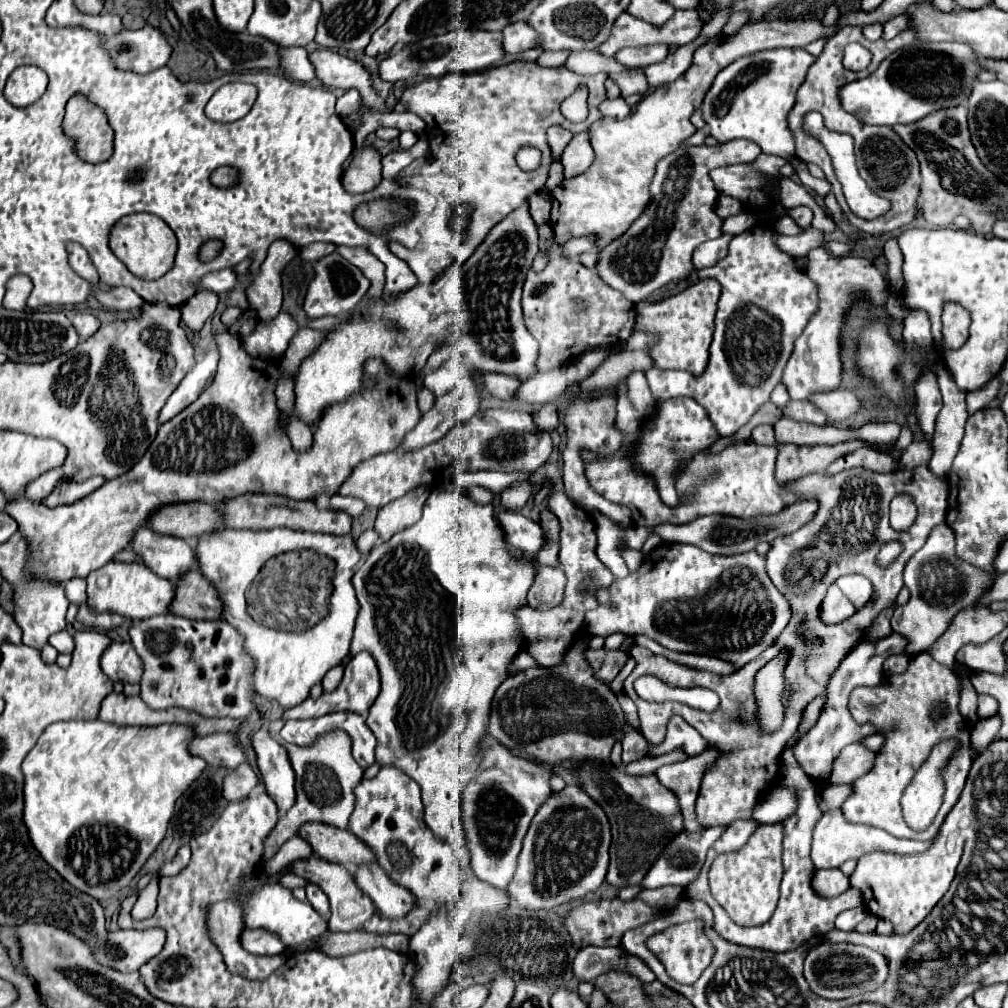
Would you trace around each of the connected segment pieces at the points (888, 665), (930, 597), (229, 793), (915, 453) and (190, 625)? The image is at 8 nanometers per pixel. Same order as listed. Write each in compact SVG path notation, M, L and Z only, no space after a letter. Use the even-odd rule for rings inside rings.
M897 654L897 656L889 656L885 662L883 662L883 668L887 672L887 676L893 676L893 674L901 674L907 670L907 664L909 664L909 658L905 654Z
M945 524L935 526L935 530L929 534L925 546L911 556L911 560L905 565L905 586L911 590L909 604L897 608L897 614L891 618L893 632L907 638L907 656L915 656L921 652L927 652L933 642L947 630L953 616L967 604L971 604L975 598L981 596L985 586L991 582L991 574L975 568L967 562L963 562L955 554L955 536L953 530ZM931 572L931 576L925 576ZM921 580L933 580L931 584Z
M243 764L239 766L237 770L233 770L225 782L223 782L223 796L229 800L229 802L239 802L241 798L247 798L249 792L259 784L259 776L257 772L249 766L249 764Z
M911 442L899 456L901 466L905 468L913 468L919 466L923 462L927 462L931 458L931 446L927 442Z
M161 614L147 620L137 620L129 626L129 638L139 658L145 662L141 680L141 698L153 710L183 708L205 718L247 718L257 706L253 702L253 670L255 662L243 648L241 634L225 620L189 620L175 614Z

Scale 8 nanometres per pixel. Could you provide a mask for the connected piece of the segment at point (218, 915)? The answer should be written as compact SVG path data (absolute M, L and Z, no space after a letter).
M225 900L225 902L213 904L211 912L209 912L209 928L211 928L213 942L219 946L221 954L225 958L225 964L233 974L241 974L241 976L245 976L249 980L263 980L269 974L273 974L279 966L283 966L283 962L287 960L287 956L283 956L283 954L259 956L259 954L249 954L247 950L243 950L243 946L241 946L241 930L245 930L245 924L243 924L243 904L241 902Z

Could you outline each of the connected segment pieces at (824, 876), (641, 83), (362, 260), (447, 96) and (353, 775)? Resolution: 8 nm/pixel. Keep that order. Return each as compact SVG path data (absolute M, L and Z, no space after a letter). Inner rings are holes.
M837 868L817 870L813 876L813 888L817 894L825 898L833 898L833 896L839 896L845 888L849 888L849 878Z
M641 70L637 72L623 72L623 74L611 74L611 78L619 84L621 96L631 96L631 94L643 94L649 90L647 78Z
M339 246L337 252L351 264L355 264L369 280L371 280L371 292L367 294L369 298L379 298L381 296L381 286L385 286L385 266L367 250L359 248L347 248Z
M515 60L511 64L487 68L483 72L471 72L471 74L447 74L441 78L423 80L421 84L405 88L401 96L401 104L425 120L426 128L423 131L423 139L429 142L430 132L434 136L434 158L435 175L414 179L414 177L400 178L402 184L423 188L429 194L437 198L435 210L425 218L423 230L421 230L421 244L417 250L405 250L403 260L409 264L413 274L421 284L433 282L441 272L445 272L451 264L463 264L463 258L467 258L477 250L477 246L485 240L485 234L489 234L489 228L493 228L497 222L501 222L507 214L517 210L527 202L527 198L535 192L539 192L547 180L547 172L551 166L551 160L547 158L547 136L545 130L549 126L567 126L571 132L585 132L593 122L603 118L599 112L599 104L605 100L605 80L607 74L595 74L595 76L581 76L569 72L567 66L557 68L545 68L537 62L525 62ZM579 86L587 86L589 90L589 118L581 124L573 124L565 120L559 106L565 98L569 98ZM523 146L533 146L541 150L541 164L539 168L525 172L517 166L515 154Z
M335 730L331 734L321 736L311 746L301 748L301 746L285 744L285 748L289 750L289 760L291 760L291 766L297 776L297 782L295 782L297 800L289 812L279 816L279 822L275 824L271 834L267 836L265 860L269 860L284 842L293 838L305 822L323 822L329 826L347 828L349 816L353 812L353 788L363 778L363 768L351 756L349 736L341 730Z

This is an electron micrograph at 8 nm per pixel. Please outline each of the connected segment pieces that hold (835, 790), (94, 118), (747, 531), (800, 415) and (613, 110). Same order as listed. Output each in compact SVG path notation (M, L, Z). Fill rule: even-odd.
M831 784L829 788L825 786L825 790L817 790L817 802L823 808L823 812L827 812L833 808L839 808L843 800L849 798L849 794L853 794L851 784L839 784L839 786Z
M75 94L67 102L67 114L65 114L63 128L71 138L77 140L79 148L87 148L87 150L77 152L83 160L99 162L99 160L107 160L111 156L111 152L113 152L113 130L105 118L105 112L99 106L95 106L93 102L89 102L83 94Z
M799 500L795 504L785 506L785 510L777 512L777 514L769 514L769 516L759 516L759 518L733 518L733 516L701 516L695 518L687 524L675 526L675 524L661 524L655 528L633 528L633 540L635 540L635 550L641 550L645 538L649 536L649 532L657 532L659 536L663 536L665 542L677 542L677 544L693 544L709 554L723 554L723 556L733 556L733 554L741 554L741 552L749 552L755 550L755 546L759 542L773 542L777 536L785 536L785 534L793 534L795 530L799 530L801 526L805 526L817 512L819 502L817 500ZM721 520L727 522L721 522Z
M789 400L787 406L783 408L783 414L799 422L809 422L817 426L827 424L827 416L808 400Z
M607 98L603 104L601 104L601 112L605 114L605 116L611 116L611 118L615 118L615 120L623 120L625 116L629 116L629 112L631 112L631 106L625 102L625 98Z

